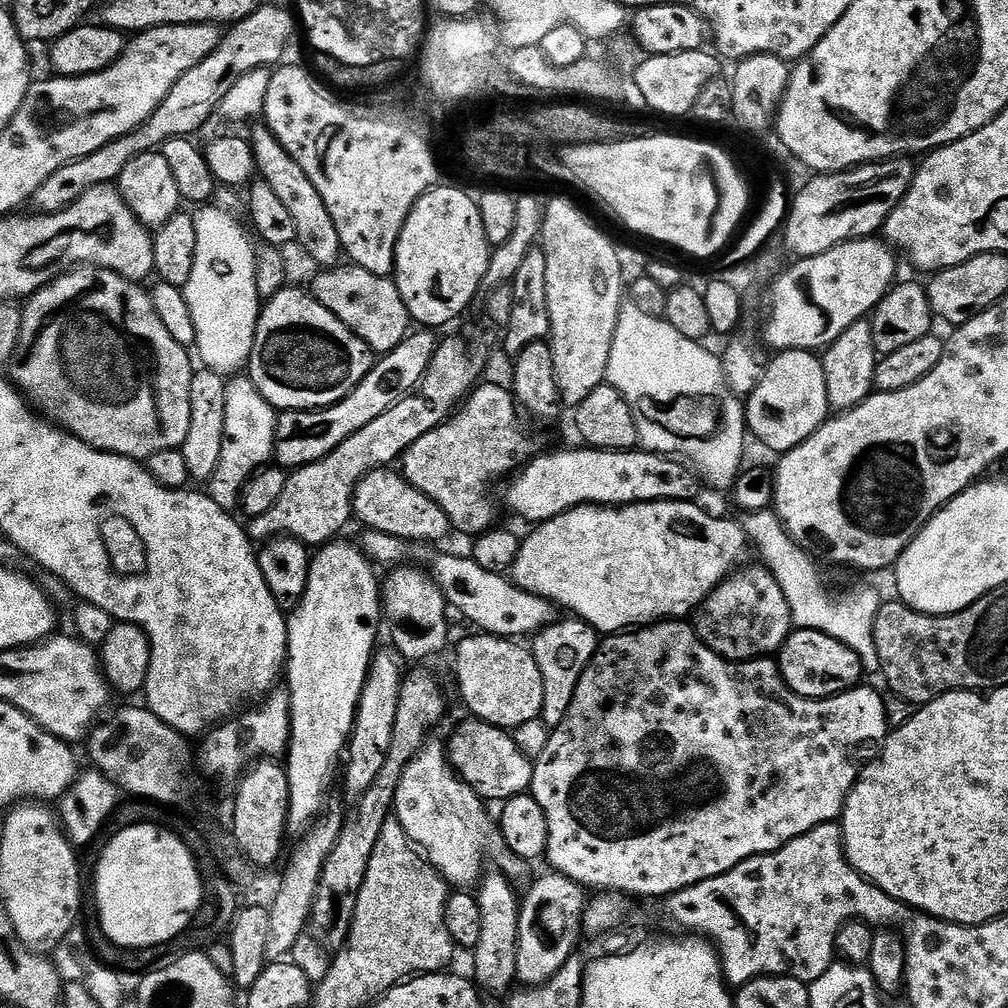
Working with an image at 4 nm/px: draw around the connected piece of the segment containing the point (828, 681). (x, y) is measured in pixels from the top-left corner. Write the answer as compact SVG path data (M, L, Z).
M796 628L789 632L778 653L780 673L790 690L807 700L825 700L857 687L866 676L859 654L816 629Z

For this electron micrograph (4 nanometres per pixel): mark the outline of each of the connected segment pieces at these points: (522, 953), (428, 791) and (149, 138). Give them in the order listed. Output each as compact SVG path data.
M547 875L533 882L532 889L526 894L523 893L522 903L519 905L516 980L524 986L544 984L551 976L558 974L558 970L562 970L562 966L566 966L566 962L577 951L576 943L579 942L580 936L582 937L586 907L585 889L568 876Z
M425 743L398 782L395 820L449 885L475 885L485 875L487 860L496 860L495 867L510 881L518 882L527 874L529 865L504 847L497 821L488 817L485 801L480 795L456 775L455 768L448 763L445 745L432 743Z
M261 6L245 20L235 21L231 25L232 33L229 36L225 35L220 45L194 70L182 74L178 82L174 82L165 100L154 110L154 114L150 114L150 118L146 118L144 124L138 125L133 132L128 132L125 136L120 136L110 141L108 145L94 150L88 157L55 170L31 196L31 211L36 214L60 212L78 198L82 198L86 190L99 184L119 181L122 170L134 157L157 151L170 139L191 137L193 135L191 132L198 131L215 114L216 107L229 99L234 84L243 75L260 69L271 69L283 61L280 59L283 58L284 51L292 40L292 20L294 24L293 13L288 12L283 12L280 8Z

